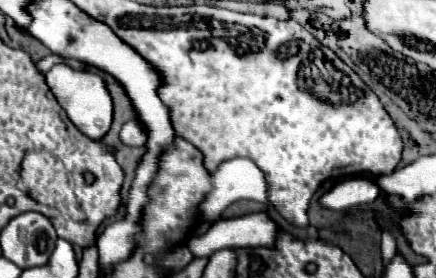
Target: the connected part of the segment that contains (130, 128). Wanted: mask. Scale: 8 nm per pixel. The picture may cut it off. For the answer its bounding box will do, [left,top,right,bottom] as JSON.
[120,122,146,148]

